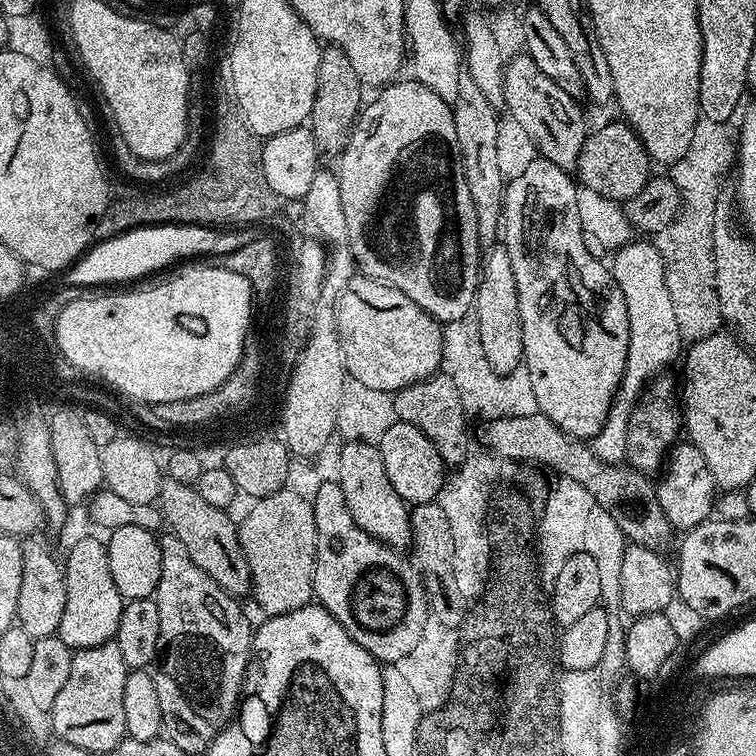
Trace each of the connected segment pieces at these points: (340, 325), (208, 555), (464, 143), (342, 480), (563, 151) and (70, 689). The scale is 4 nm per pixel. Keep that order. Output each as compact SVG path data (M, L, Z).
M357 274L341 290L340 295L335 297L334 315L335 328L340 335L344 355L344 370L351 379L362 382L364 386L370 386L373 390L394 394L399 388L437 375L444 337L441 321L426 314L426 310L422 310L414 302L410 302L410 298L402 294L402 290L380 280L371 280L369 276Z
M167 478L160 481L158 507L171 535L176 536L182 546L186 546L186 551L190 553L198 570L206 570L206 574L210 574L210 578L214 578L214 582L218 582L218 586L222 586L222 590L226 590L231 596L244 598L251 593L250 568L246 566L246 558L242 554L236 533L238 524L235 519L228 517L229 513L225 509L210 506L210 502L205 502L193 485Z
M466 66L459 71L458 96L452 105L452 117L463 158L466 186L470 186L470 198L474 198L474 212L478 214L480 242L481 245L491 246L497 243L504 219L506 177L501 172L497 159L500 118L496 116L495 105L490 103L486 94L479 89L478 82L474 81Z
M349 440L340 445L334 476L342 490L342 498L346 498L346 510L350 510L350 518L358 522L363 532L383 544L389 544L397 550L407 549L412 542L410 508L390 483L386 466L382 466L379 447L375 443L360 440Z
M526 54L519 55L504 65L503 107L508 107L507 115L530 134L543 159L554 162L564 172L575 173L578 154L582 154L584 139L590 131L583 110L576 105L577 97L566 94L558 82L550 82Z
M115 639L104 644L77 648L70 662L70 674L50 713L57 741L73 744L93 754L107 754L125 739L126 715L123 710L123 692L126 690L129 668L122 662L122 650Z

